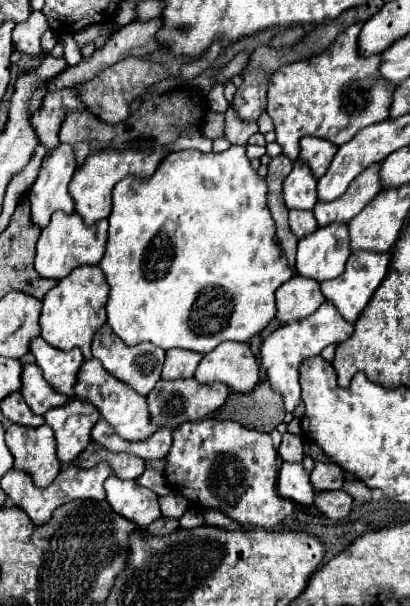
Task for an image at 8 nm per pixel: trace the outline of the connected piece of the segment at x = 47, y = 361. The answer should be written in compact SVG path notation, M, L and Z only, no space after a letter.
M35 337L31 341L31 353L35 355L35 363L41 367L45 381L57 391L67 397L73 397L73 385L77 371L83 363L83 355L79 349L73 349L69 353L57 351L45 339Z

